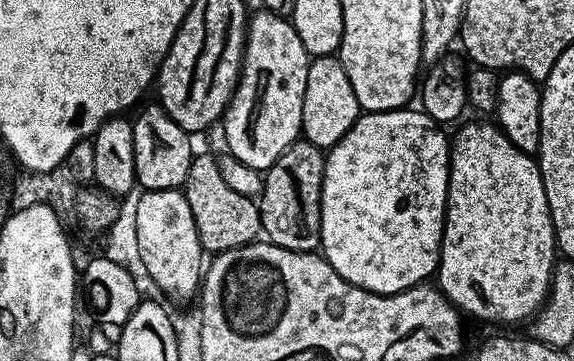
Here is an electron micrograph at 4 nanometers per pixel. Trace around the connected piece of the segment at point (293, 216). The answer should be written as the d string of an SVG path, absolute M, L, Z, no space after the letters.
M304 140L292 142L288 148L271 164L271 168L264 171L259 195L259 209L261 212L261 228L264 237L274 246L281 246L284 250L300 250L313 252L321 244L321 189L323 188L323 172L325 171L325 154L322 147Z

